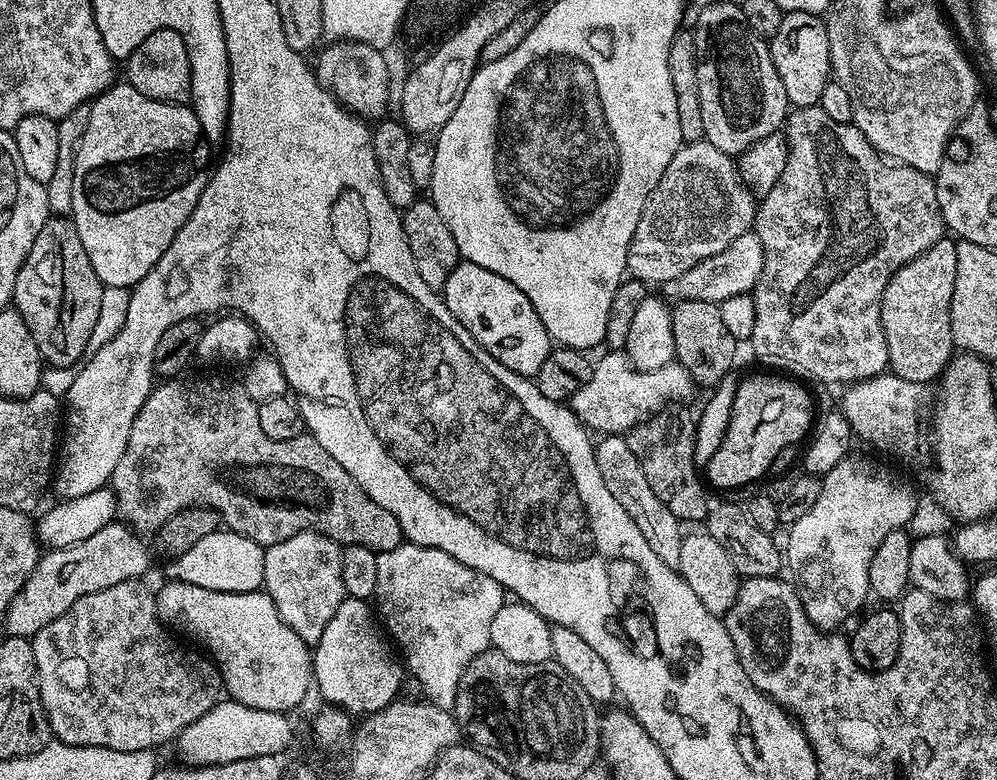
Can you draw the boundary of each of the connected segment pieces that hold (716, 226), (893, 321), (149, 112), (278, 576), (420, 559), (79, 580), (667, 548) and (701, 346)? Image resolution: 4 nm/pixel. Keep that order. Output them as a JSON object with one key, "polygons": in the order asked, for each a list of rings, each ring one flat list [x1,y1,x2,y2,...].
{"polygons":[[[709,140,685,143,670,158,662,182,654,186,628,251,627,275,644,284,671,285,690,266,726,250,756,222,757,197,740,178,737,161]],[[956,240,934,242,930,250,918,254,892,275,882,294,882,330,886,334,886,354,891,375,906,382,931,385,943,373,954,355,950,330,950,302,958,270]],[[126,82,113,83,111,88,107,88,101,96,91,101,90,126,86,126,86,130,76,146,74,206,70,213,70,219,76,225,78,238,82,238,82,246,86,246,86,258,90,258,90,266,94,266,94,274,98,274,98,278,105,288,127,288,129,290,135,288,138,281,146,278,146,274,150,274,150,270,158,262,158,258,162,258,162,254,166,254,166,246,170,246,170,242,174,242,174,234,178,234,178,230,182,230,182,226,186,222,186,218,190,218,198,198,202,198,202,190,208,185,210,175,208,148,210,148,209,141,205,140,196,113,188,104,167,104,161,100,146,98,146,94,134,90]],[[299,532,286,542,264,549,263,591,274,602,282,622,309,646,322,638,334,610,344,601,342,586,342,548,321,532]],[[405,542,394,550,379,553,376,561,378,586,374,597,374,608,387,635,402,653,407,671,414,678,418,678,418,682,422,682,427,703,439,708,455,709,458,682,466,666,470,666,473,658,485,652,492,643,490,622,494,622,494,614,498,614,500,607,506,603,504,587,494,582,490,574,482,574,458,562,458,558,450,558,446,550,434,550,430,546]],[[113,522,86,541,45,551,36,563,34,574,8,608,8,617,2,622,3,627,8,627,7,635,34,637,42,626,50,626,54,618,62,618,78,598,106,590,106,586,118,586,123,580,140,580,152,556,139,539,143,540,127,524]],[[604,434,595,441,594,447,598,471,602,473,602,482,606,482,610,494,614,494,614,498,618,498,618,503,622,505,622,510,634,518,638,530,642,530,642,538,650,542,650,550,654,550,654,554,658,554,666,566,678,569,678,558,682,555,682,542,685,538,685,533,680,532,681,521,670,514,658,494,650,490,650,482,646,482,646,474,642,474,642,466,638,466,638,458,634,458,634,450,630,450,627,439,620,434]],[[676,300,671,305,674,326,676,360,691,375,697,385,715,386,723,376,733,371,738,342,722,323,719,304,697,300]]]}

